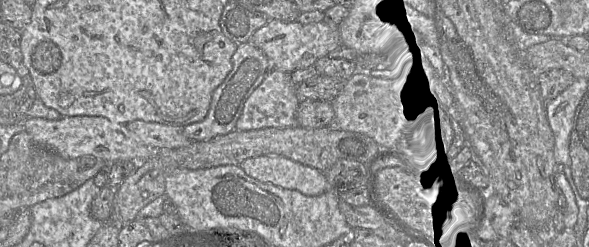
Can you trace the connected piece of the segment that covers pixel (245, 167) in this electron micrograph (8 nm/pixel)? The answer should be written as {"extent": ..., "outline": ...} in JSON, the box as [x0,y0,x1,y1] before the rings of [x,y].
{"extent":[240,155,328,196],"outline":[[[261,155],[244,160],[240,167],[250,177],[275,186],[318,196],[328,189],[321,171],[279,155]]]}

